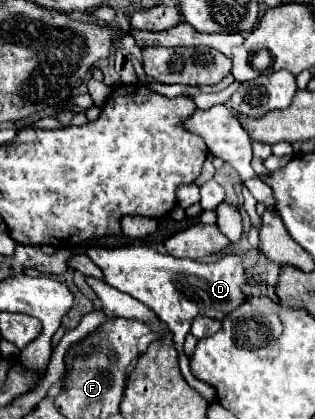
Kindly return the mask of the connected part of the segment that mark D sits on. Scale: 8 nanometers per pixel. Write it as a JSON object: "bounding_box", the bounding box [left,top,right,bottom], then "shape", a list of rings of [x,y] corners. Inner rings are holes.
{"bounding_box":[87,247,245,400],"shape":[[[92,247],[87,251],[87,257],[103,271],[105,283],[143,301],[149,309],[155,311],[161,321],[169,325],[169,331],[173,333],[175,345],[179,349],[179,365],[183,377],[205,399],[215,400],[215,388],[196,379],[192,374],[189,359],[184,352],[184,342],[195,315],[207,315],[221,321],[245,299],[245,295],[241,293],[241,287],[245,283],[241,259],[237,255],[225,255],[217,263],[199,263],[191,259],[175,259],[151,247]]]}

